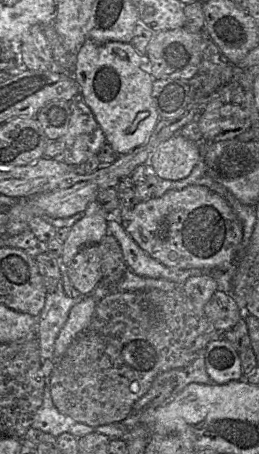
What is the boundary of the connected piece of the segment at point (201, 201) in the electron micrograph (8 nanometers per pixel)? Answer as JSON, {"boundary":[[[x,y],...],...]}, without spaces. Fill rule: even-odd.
{"boundary":[[[205,186],[169,190],[163,196],[141,201],[119,214],[119,222],[150,257],[173,269],[228,269],[243,240],[243,226],[229,204]]]}

